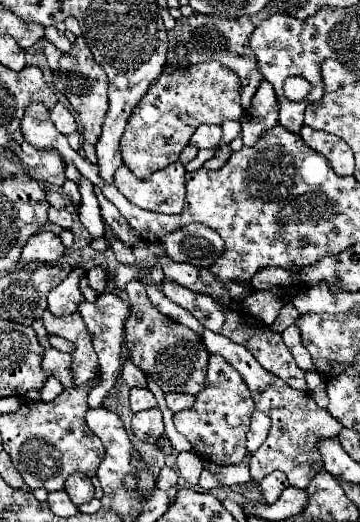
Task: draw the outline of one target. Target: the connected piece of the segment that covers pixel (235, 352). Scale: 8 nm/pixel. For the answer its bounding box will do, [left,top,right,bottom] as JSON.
[202,330,344,488]

